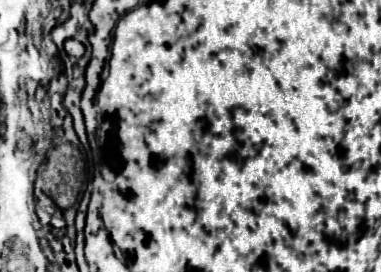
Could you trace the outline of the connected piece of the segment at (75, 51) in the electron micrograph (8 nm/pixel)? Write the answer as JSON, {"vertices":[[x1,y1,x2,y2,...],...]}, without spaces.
{"vertices":[[66,39,64,41,64,49,66,49,66,53,70,57,76,57,76,59,84,55,84,45,80,41,76,41,76,39]]}

